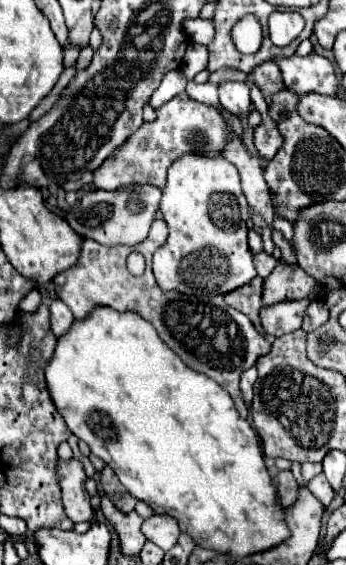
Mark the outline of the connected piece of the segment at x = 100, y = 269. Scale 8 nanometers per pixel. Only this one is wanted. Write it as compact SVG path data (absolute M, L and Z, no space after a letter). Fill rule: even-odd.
M154 220L152 230L146 240L136 246L102 246L94 240L82 240L82 254L74 268L60 272L54 278L54 288L58 298L72 310L74 318L84 320L96 306L108 306L118 312L136 312L148 320L162 342L174 350L180 360L212 378L222 390L226 390L236 410L242 418L248 418L248 408L240 392L240 376L244 370L252 368L260 356L270 354L272 344L266 342L254 328L254 324L242 312L226 306L222 296L212 296L210 300L196 300L196 296L184 296L180 292L164 292L156 286L152 278L152 254L168 238L168 226L164 220ZM130 252L140 252L146 258L146 272L142 276L132 276L126 268L126 258Z

